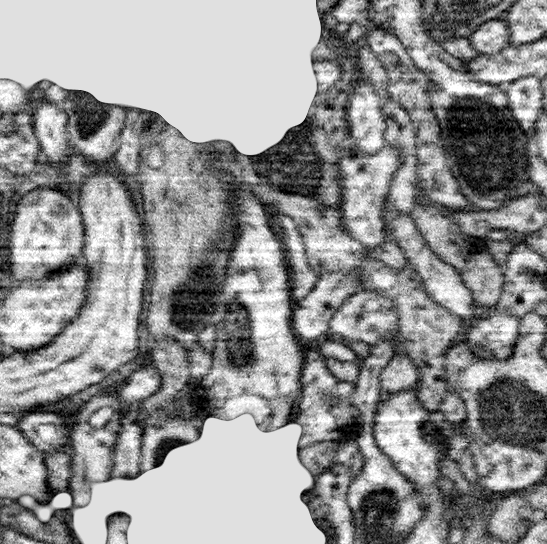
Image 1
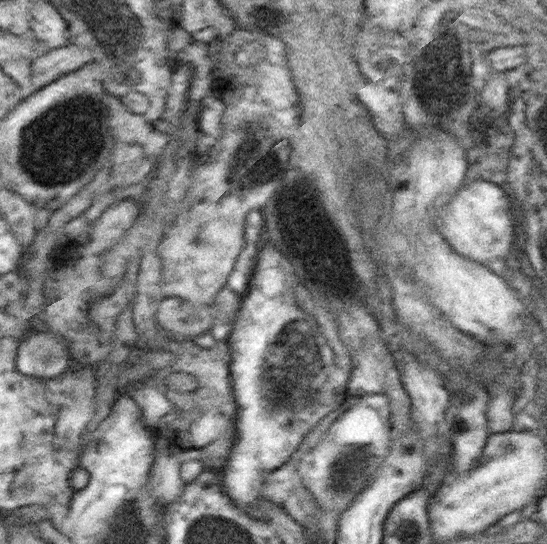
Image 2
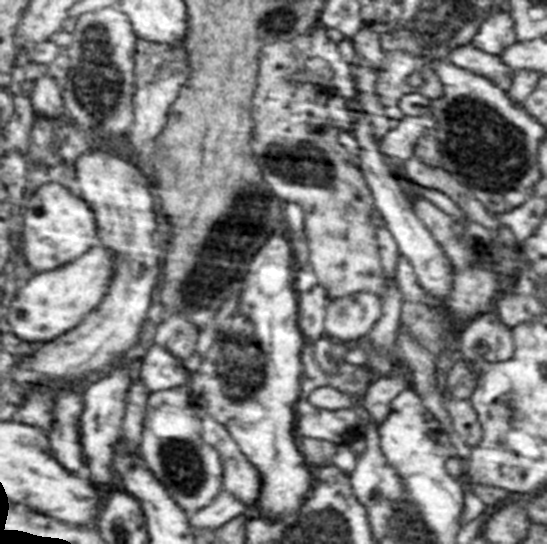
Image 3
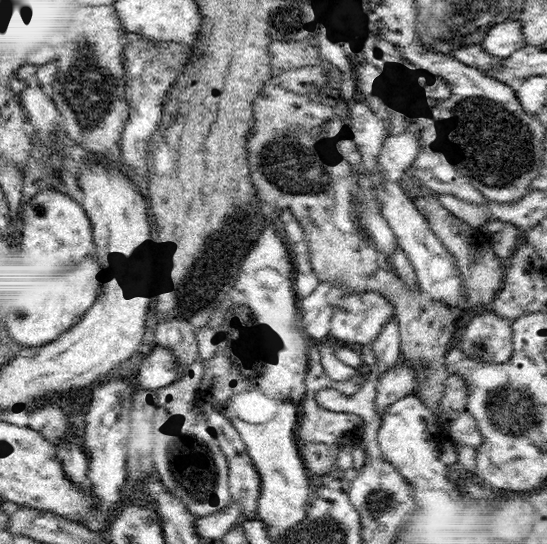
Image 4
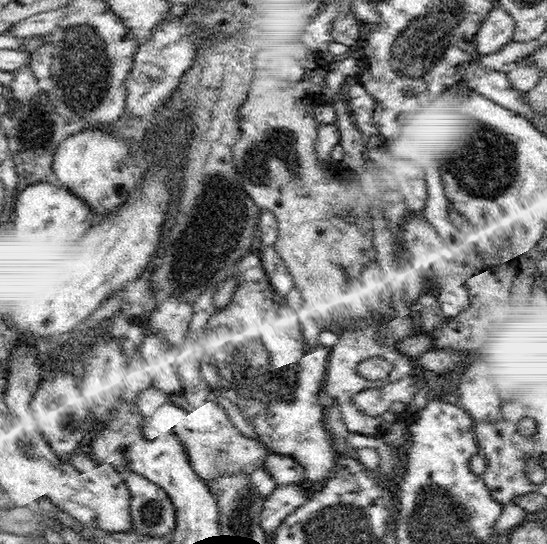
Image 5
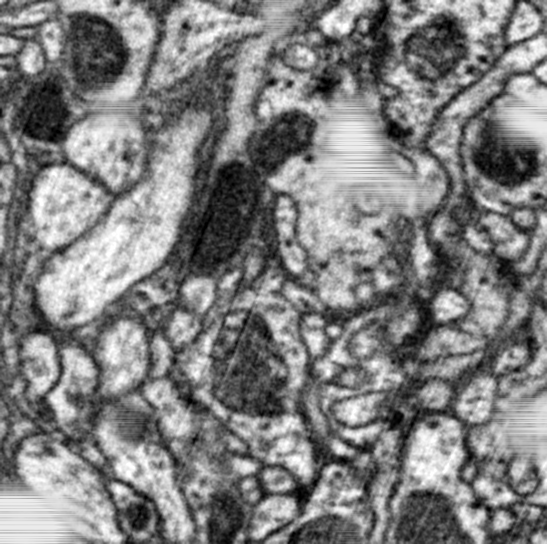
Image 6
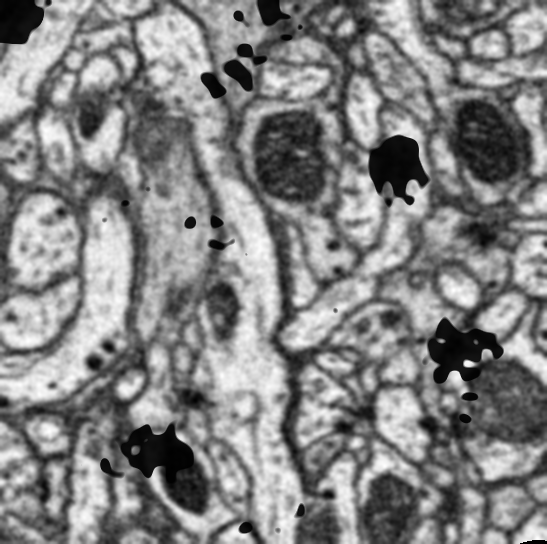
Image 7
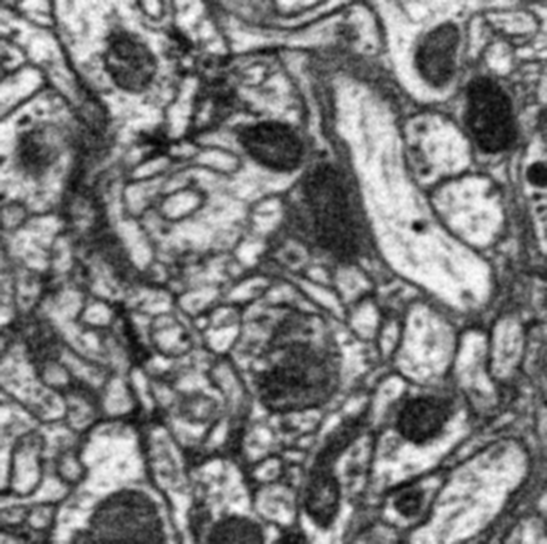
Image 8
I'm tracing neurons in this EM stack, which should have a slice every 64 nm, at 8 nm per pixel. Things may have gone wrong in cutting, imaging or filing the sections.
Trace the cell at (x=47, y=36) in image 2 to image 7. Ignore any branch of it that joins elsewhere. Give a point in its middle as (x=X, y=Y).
(x=492, y=44)

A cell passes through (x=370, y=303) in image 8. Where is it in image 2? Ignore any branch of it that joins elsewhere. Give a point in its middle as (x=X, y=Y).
(x=366, y=376)

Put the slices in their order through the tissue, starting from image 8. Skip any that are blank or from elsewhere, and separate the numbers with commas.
8, 6, 5, 2, 3, 4, 1, 7

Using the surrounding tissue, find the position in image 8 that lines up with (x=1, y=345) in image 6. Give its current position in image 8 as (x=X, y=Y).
(x=544, y=341)

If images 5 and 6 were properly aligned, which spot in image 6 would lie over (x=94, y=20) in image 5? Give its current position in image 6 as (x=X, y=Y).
(x=104, y=8)

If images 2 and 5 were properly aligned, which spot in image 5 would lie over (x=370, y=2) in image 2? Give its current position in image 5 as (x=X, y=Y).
(x=167, y=16)

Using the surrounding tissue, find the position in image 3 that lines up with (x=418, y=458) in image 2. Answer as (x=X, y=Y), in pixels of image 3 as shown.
(x=114, y=452)

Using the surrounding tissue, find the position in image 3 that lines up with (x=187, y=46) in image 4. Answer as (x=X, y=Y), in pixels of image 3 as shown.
(x=182, y=56)

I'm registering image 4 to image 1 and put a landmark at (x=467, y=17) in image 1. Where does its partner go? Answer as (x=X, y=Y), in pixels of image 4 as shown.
(x=473, y=23)

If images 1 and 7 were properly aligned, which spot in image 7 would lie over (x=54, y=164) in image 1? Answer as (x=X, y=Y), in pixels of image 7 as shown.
(x=56, y=162)

